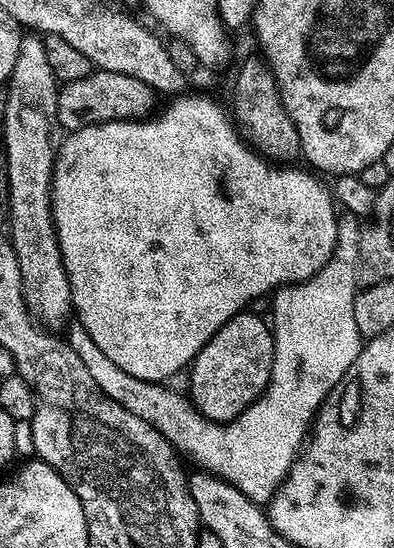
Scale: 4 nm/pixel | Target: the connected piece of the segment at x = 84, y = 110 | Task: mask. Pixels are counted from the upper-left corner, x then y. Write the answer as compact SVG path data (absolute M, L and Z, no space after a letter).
M94 70L87 78L79 78L70 84L61 84L57 94L55 120L65 127L66 133L78 132L92 124L106 124L108 120L129 120L142 117L155 99L153 89L139 78L127 74Z

